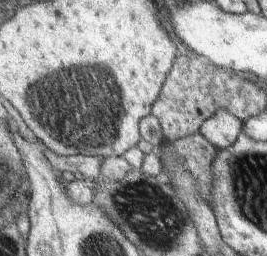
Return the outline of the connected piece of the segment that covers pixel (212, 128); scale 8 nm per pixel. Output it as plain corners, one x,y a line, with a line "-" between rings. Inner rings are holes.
221,109
201,124
199,134
205,136
218,150
225,150
238,140
243,124
244,122
232,112

